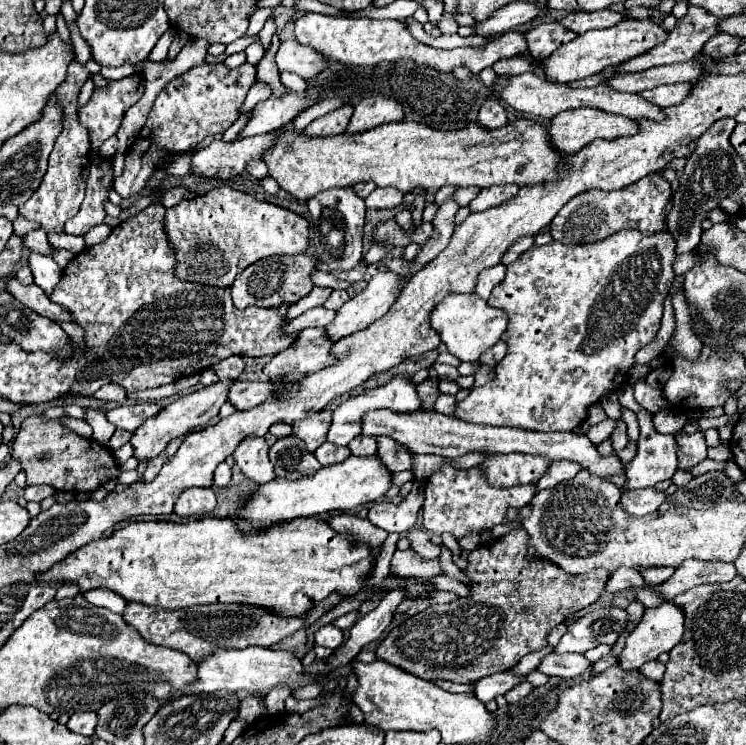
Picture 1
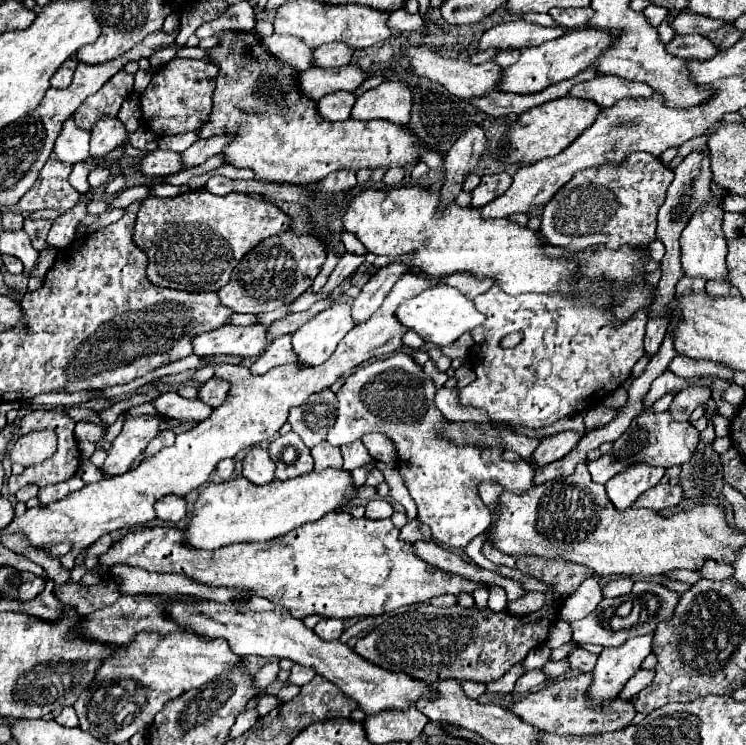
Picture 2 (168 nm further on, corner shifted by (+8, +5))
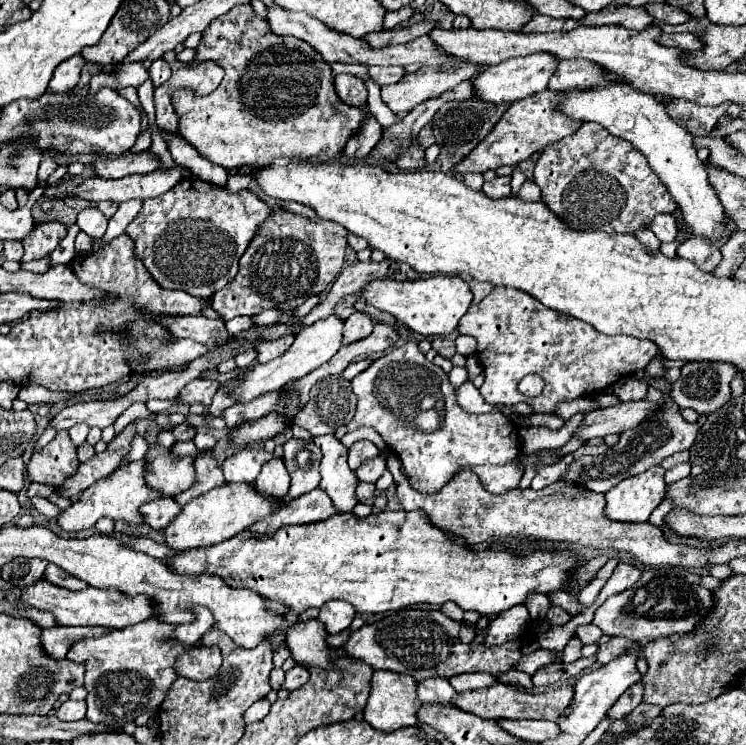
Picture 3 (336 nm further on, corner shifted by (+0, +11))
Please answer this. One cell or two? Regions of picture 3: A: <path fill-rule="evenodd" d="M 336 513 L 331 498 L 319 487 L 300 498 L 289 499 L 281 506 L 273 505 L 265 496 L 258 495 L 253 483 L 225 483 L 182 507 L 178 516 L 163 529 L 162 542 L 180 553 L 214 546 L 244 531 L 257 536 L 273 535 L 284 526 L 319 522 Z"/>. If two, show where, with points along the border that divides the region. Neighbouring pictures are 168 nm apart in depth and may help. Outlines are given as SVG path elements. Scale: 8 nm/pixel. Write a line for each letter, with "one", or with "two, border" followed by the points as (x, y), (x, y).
A: two, border (282, 506), (254, 521), (247, 530)

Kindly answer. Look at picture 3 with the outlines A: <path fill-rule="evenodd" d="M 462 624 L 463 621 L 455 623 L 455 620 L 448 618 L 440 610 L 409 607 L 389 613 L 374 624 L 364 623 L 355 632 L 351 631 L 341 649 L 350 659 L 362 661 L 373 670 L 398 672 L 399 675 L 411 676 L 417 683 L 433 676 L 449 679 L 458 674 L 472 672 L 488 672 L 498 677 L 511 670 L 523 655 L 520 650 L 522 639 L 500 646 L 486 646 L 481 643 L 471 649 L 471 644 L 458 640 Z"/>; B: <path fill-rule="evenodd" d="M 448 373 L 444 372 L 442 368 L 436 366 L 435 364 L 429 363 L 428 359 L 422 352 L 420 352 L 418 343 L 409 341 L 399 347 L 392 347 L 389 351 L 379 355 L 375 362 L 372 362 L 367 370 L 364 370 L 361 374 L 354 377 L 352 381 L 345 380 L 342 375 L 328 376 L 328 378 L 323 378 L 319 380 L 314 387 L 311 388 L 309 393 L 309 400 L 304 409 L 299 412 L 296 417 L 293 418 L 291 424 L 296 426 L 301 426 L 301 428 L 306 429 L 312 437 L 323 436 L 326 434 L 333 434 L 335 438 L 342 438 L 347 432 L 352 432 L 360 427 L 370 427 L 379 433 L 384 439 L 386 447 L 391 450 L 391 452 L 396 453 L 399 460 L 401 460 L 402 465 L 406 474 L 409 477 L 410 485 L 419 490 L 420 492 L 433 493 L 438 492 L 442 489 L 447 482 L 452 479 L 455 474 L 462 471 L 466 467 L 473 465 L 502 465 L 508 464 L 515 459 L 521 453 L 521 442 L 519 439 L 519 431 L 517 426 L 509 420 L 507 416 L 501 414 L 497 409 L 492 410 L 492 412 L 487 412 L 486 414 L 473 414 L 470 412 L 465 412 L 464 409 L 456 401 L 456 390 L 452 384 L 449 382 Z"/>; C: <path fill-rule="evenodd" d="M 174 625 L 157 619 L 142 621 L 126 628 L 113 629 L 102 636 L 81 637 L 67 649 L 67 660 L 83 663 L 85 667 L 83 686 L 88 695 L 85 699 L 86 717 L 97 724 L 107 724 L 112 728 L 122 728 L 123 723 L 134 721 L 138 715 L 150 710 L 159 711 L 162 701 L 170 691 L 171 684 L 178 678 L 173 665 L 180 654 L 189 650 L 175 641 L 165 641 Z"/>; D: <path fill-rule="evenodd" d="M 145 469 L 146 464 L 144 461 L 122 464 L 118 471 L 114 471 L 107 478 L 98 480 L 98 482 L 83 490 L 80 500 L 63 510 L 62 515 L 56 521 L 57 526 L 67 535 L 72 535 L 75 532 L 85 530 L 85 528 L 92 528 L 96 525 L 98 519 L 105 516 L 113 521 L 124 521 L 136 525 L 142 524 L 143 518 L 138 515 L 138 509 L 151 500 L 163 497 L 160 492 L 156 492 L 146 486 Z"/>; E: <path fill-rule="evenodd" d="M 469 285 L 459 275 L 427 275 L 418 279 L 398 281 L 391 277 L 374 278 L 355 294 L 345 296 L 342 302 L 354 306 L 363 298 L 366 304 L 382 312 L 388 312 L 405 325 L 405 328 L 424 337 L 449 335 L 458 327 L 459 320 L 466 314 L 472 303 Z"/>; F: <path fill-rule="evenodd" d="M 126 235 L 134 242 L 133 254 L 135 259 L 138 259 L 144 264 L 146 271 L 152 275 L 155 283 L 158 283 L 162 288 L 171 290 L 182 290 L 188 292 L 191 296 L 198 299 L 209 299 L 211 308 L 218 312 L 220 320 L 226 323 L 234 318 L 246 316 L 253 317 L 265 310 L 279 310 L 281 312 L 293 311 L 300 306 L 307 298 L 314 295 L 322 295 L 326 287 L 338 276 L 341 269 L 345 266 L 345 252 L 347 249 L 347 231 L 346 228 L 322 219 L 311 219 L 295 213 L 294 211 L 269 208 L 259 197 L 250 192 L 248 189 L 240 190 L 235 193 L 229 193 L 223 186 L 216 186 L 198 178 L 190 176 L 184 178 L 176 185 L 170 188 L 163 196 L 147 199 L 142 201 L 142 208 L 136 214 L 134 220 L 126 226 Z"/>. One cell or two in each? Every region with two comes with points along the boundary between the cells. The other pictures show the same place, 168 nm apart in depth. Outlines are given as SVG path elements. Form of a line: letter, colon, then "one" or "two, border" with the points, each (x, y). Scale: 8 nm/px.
A: one
B: two, border (351, 381), (351, 390), (357, 398), (355, 409), (351, 419), (340, 426), (333, 435)
C: one
D: one
E: one
F: two, border (273, 211), (257, 227), (257, 230), (241, 253), (236, 273), (210, 299)

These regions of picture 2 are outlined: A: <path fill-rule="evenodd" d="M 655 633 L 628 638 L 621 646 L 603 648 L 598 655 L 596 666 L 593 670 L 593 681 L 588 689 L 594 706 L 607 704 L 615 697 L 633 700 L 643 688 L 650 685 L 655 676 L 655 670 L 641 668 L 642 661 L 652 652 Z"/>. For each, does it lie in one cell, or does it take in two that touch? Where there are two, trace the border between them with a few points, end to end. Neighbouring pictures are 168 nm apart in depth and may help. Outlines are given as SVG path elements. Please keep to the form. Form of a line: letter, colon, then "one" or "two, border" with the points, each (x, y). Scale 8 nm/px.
A: two, border (640, 667), (625, 682), (617, 693), (618, 696)

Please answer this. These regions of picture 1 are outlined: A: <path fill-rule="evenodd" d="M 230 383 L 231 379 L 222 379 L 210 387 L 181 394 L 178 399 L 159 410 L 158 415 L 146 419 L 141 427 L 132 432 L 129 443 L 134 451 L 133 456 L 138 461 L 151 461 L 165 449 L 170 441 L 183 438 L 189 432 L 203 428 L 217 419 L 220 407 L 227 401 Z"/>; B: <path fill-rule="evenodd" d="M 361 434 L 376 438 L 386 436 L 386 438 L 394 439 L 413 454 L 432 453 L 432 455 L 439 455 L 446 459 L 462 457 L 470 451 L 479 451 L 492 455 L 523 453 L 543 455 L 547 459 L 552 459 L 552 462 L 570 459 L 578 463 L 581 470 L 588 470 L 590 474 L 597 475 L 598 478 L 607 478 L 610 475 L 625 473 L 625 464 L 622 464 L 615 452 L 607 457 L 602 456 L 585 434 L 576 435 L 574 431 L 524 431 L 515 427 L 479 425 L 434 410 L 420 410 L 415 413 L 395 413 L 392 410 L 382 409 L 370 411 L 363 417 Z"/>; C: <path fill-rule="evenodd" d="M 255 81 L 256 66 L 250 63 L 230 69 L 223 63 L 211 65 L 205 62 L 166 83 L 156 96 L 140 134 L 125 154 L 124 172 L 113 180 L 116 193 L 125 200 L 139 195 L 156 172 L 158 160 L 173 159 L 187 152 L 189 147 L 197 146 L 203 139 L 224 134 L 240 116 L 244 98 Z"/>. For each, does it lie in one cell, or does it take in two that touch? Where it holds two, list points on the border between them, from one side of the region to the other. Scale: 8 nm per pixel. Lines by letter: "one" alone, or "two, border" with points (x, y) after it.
A: one
B: one
C: one

